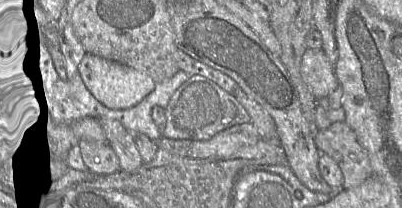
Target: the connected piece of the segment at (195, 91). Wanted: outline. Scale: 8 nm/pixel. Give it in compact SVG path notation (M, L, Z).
M199 75L191 76L174 92L165 113L162 137L173 140L208 140L221 131L250 122L248 112L234 95Z

